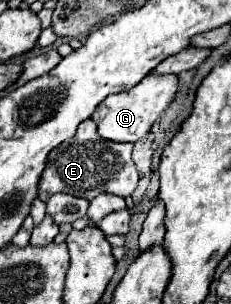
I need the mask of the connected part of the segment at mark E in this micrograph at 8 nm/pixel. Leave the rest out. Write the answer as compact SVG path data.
M86 119L78 125L76 135L70 141L64 141L56 149L52 149L46 169L42 173L38 197L48 201L54 193L68 193L82 199L94 199L100 193L112 193L120 197L128 197L138 187L138 171L132 161L132 143L116 143L106 141L98 135L94 119Z

